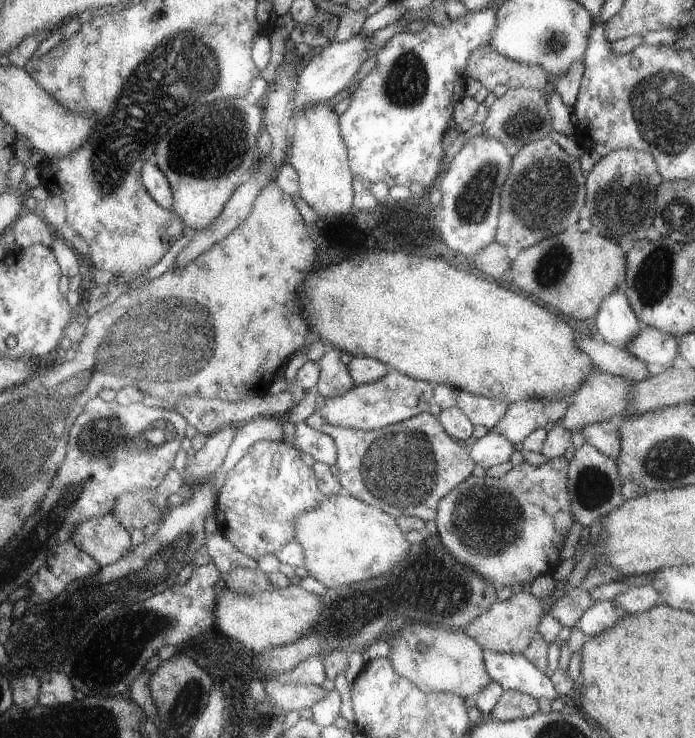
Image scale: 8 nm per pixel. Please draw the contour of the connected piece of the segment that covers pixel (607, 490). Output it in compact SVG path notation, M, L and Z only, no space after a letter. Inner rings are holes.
M586 442L574 450L573 456L568 461L566 481L570 496L572 521L577 522L582 527L589 526L591 522L611 512L624 501L620 493L622 482L615 461L596 451Z

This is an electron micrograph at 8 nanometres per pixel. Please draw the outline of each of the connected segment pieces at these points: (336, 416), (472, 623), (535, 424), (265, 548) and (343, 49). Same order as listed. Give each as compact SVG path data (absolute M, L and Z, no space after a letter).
M389 370L389 374L362 385L355 385L342 395L329 398L321 396L311 389L303 392L301 400L291 408L285 417L294 425L303 422L310 414L316 412L322 419L333 426L372 431L383 428L391 423L398 423L416 414L427 412L428 400L433 390L433 382L421 382L407 378L399 372Z
M515 588L509 598L501 602L495 601L485 612L470 620L461 631L473 638L482 650L521 655L537 633L539 620L544 614L543 605L537 597Z
M572 396L548 401L529 399L509 404L502 417L492 426L498 435L504 436L511 444L519 447L530 432L545 424L555 423L567 410Z
M261 439L254 442L225 474L223 485L214 502L217 532L221 533L242 555L256 561L263 555L273 555L294 535L294 519L303 511L314 509L323 500L311 467L301 461L299 451L282 440Z
M360 32L350 36L343 42L332 42L324 48L318 49L311 60L303 66L299 72L294 92L294 108L292 116L297 109L300 109L305 103L317 103L319 101L328 101L341 90L344 90L357 74L361 64L366 58L369 58L370 37L372 35L362 35Z

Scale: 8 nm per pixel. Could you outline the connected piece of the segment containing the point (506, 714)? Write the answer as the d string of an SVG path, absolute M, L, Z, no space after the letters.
M504 690L492 706L489 717L496 721L508 721L531 716L538 711L537 699L518 690Z

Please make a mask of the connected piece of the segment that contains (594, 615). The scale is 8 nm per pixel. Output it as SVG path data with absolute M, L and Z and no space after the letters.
M595 601L581 615L574 624L583 632L585 638L599 635L600 632L610 629L618 620L624 618L627 613L619 608L613 601Z

